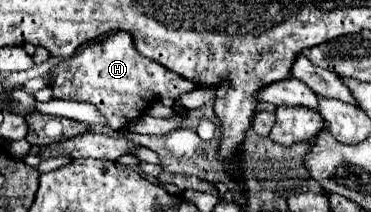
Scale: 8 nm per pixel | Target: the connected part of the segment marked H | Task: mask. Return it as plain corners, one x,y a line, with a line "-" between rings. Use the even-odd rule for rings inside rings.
116,31
106,35
106,39
90,43
84,51
60,61
50,71
50,87
54,99
86,101
96,105
96,109
106,117
106,125
114,131
124,127
124,121
138,119
144,115
150,99
154,97
172,97
178,99
180,93
192,91
196,85
156,61
142,57
132,43
130,33

